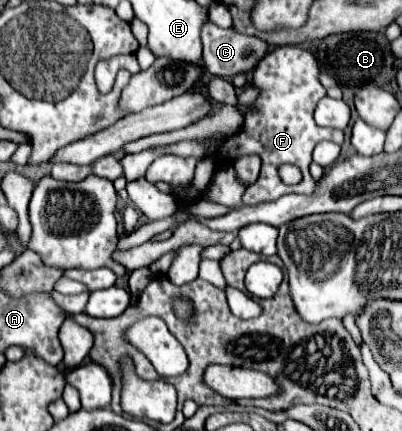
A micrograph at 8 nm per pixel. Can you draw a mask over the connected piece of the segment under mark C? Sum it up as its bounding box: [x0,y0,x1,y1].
[202,21,268,77]

